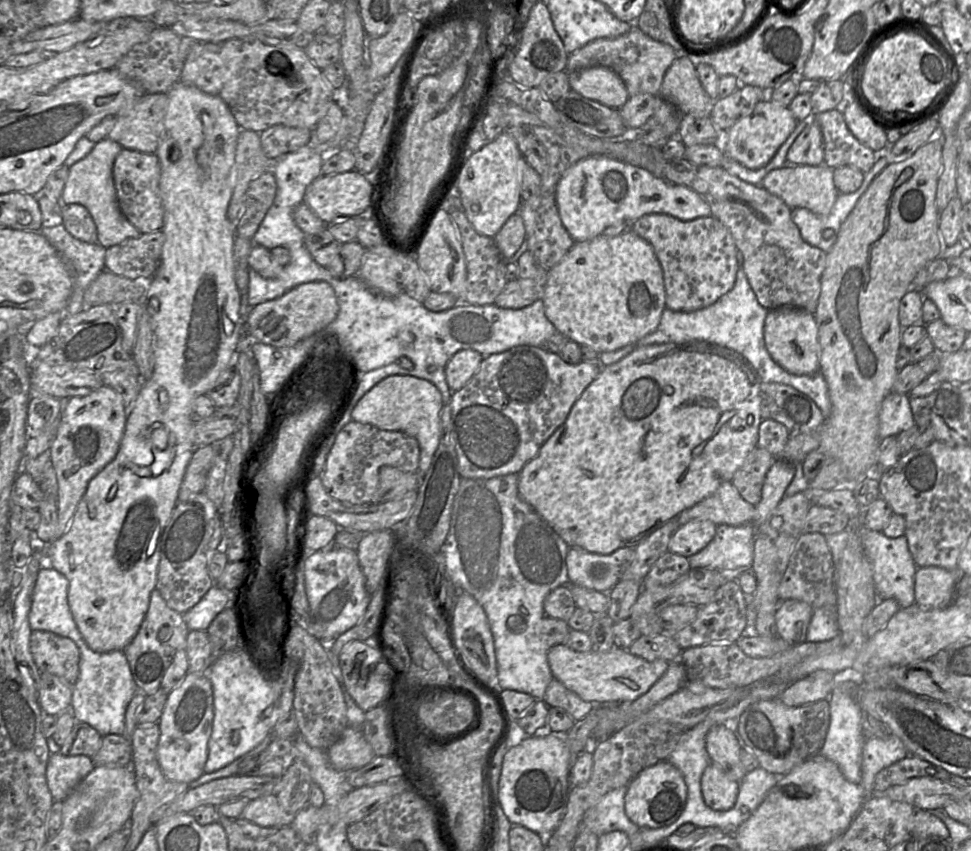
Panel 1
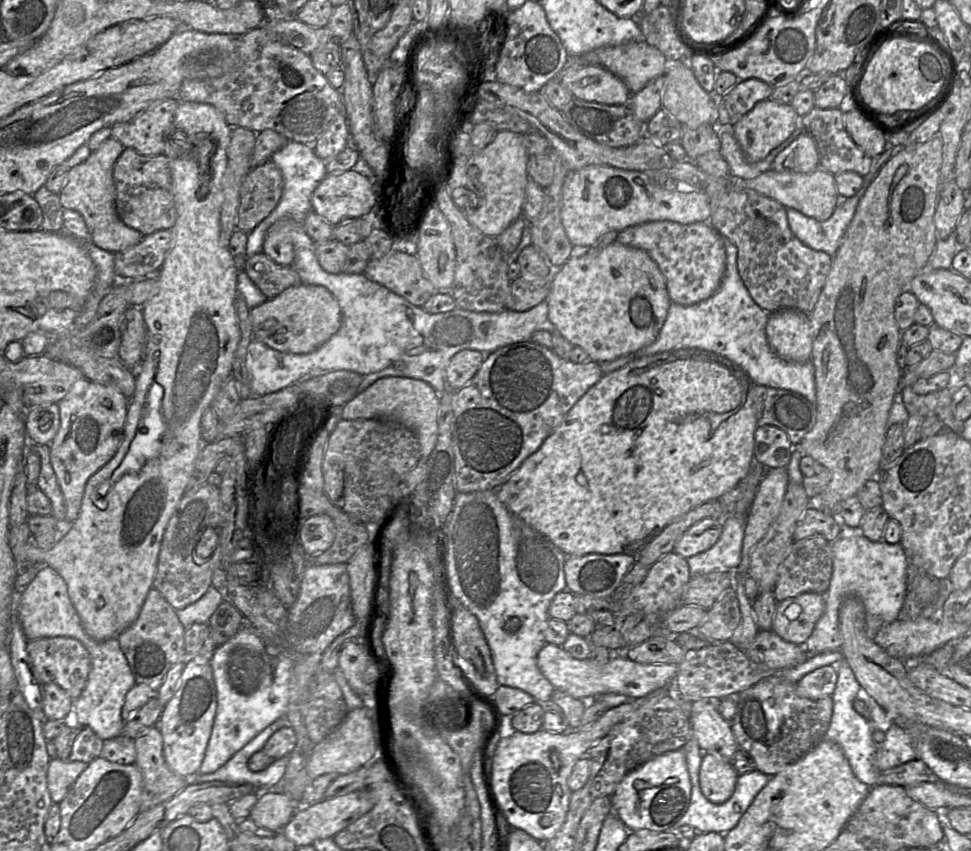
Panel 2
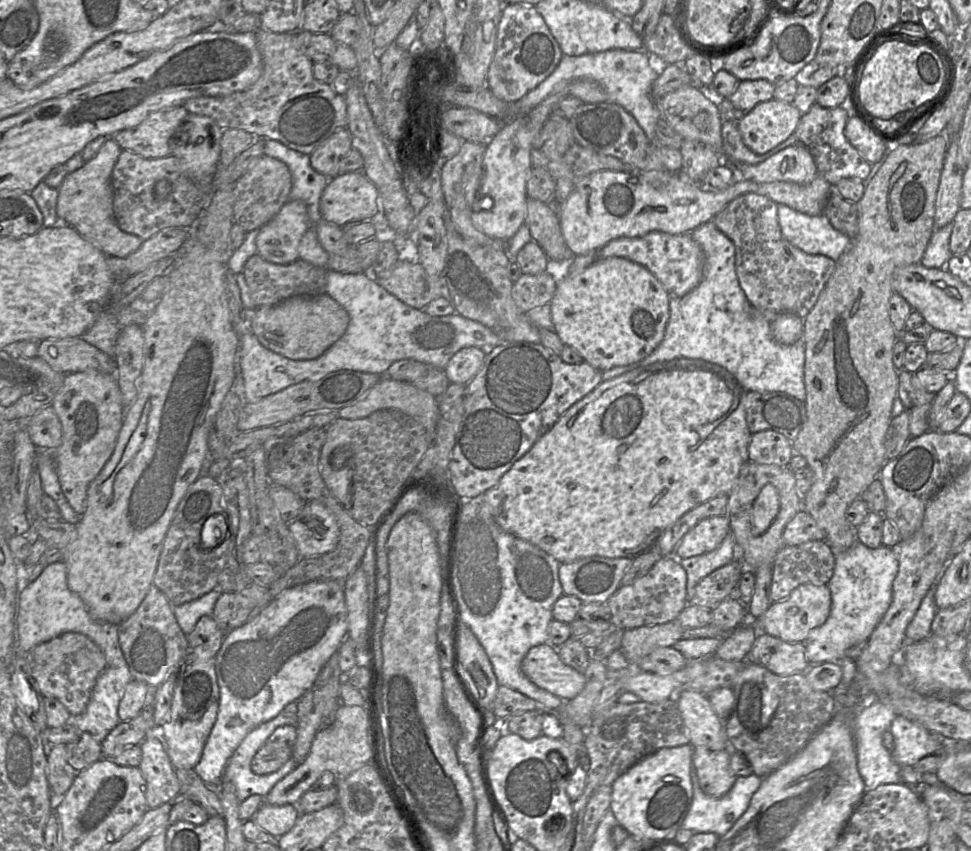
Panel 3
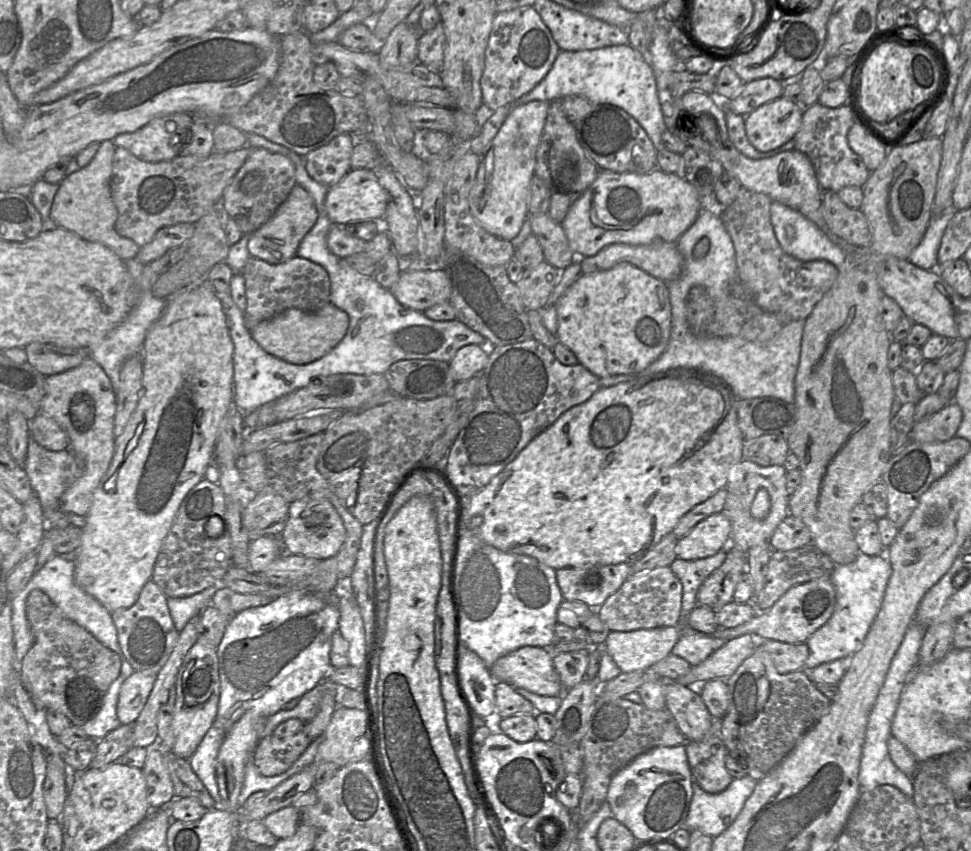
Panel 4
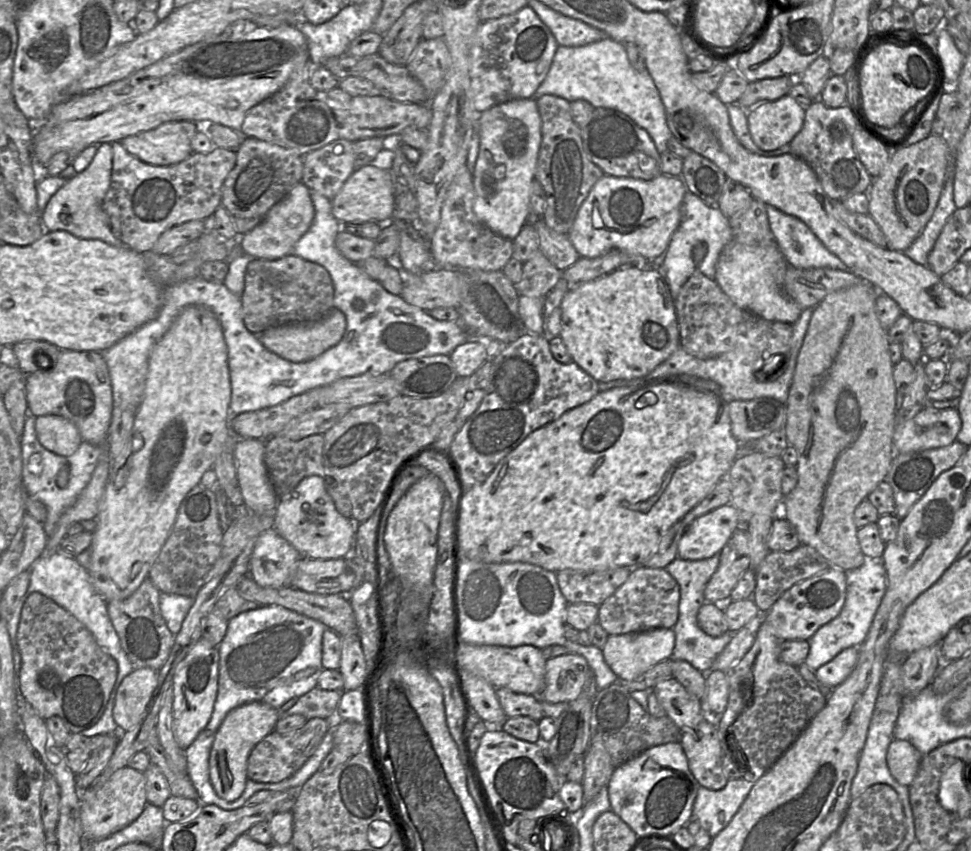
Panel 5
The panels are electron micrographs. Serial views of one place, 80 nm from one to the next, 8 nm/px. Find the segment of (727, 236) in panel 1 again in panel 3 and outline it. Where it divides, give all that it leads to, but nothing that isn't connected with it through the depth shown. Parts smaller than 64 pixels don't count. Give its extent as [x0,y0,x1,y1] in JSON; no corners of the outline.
[598,231,704,297]

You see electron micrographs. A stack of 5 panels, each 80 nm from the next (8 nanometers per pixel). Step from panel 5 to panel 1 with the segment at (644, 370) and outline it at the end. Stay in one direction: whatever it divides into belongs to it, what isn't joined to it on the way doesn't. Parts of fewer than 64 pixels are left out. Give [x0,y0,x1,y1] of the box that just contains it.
[543,230,665,352]

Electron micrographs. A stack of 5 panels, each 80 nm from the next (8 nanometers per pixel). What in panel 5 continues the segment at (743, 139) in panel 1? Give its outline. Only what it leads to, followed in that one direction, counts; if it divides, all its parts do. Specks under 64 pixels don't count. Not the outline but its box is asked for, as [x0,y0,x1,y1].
[746,94,805,151]

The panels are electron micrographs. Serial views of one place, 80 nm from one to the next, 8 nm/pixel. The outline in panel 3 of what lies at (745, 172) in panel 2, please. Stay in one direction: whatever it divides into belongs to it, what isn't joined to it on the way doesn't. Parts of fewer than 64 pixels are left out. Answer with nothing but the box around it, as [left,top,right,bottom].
[722,121,799,164]

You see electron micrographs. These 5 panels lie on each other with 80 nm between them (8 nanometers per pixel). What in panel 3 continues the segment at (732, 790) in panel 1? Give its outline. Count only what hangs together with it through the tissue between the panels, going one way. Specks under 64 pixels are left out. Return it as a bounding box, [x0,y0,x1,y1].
[692,747,737,797]

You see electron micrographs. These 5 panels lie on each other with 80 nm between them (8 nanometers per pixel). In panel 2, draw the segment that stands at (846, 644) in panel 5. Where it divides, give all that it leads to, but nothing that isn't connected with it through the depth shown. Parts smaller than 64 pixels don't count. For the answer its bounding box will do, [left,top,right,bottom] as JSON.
[803,530,909,655]

